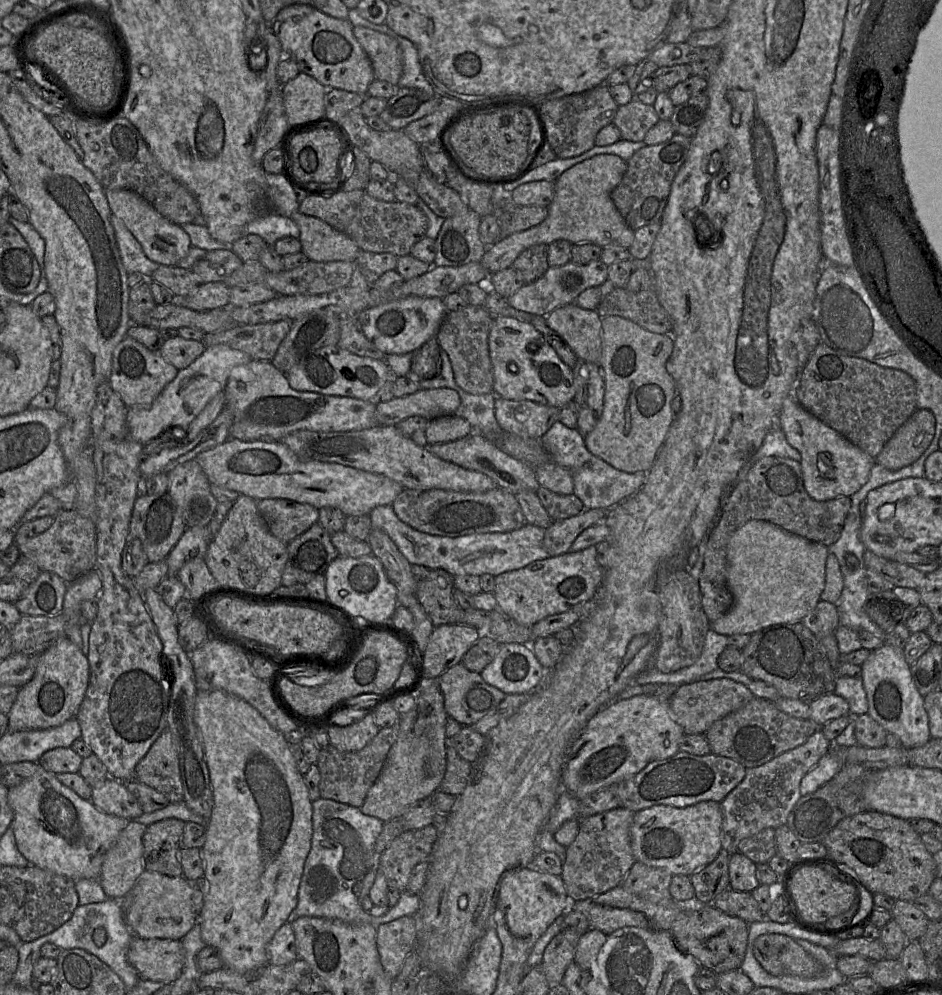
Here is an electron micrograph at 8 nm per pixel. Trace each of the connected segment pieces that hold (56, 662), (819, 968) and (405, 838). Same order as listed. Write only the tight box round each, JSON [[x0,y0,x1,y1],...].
[[7,636,89,730],[753,934,824,979],[380,824,437,889]]

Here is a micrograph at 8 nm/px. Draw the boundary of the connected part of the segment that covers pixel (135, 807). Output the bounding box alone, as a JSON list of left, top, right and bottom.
[92,776,144,820]

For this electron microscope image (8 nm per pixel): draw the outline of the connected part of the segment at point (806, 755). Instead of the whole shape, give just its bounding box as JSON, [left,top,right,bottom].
[720,729,832,854]

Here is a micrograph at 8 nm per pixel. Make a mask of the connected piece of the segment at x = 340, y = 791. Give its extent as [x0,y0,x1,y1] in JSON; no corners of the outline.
[316,722,399,808]

